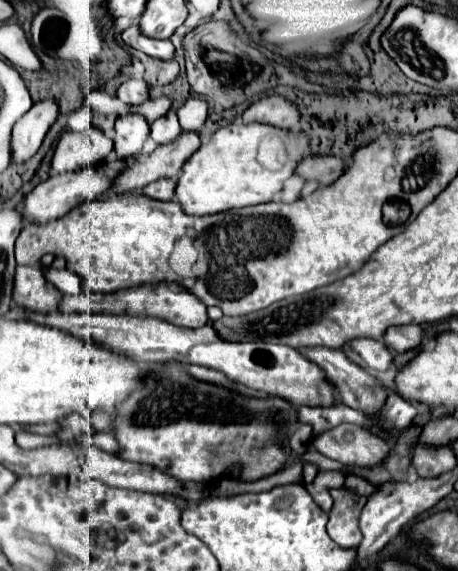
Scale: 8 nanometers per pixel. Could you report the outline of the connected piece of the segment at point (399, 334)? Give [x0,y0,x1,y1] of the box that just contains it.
[383,324,421,352]

